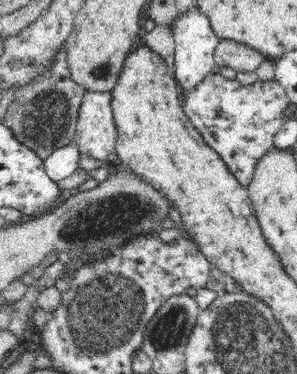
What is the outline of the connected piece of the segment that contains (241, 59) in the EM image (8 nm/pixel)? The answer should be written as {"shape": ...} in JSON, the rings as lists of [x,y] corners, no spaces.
{"shape":[[[220,39],[213,58],[217,69],[226,66],[236,72],[255,72],[267,59],[258,50],[231,39]]]}

